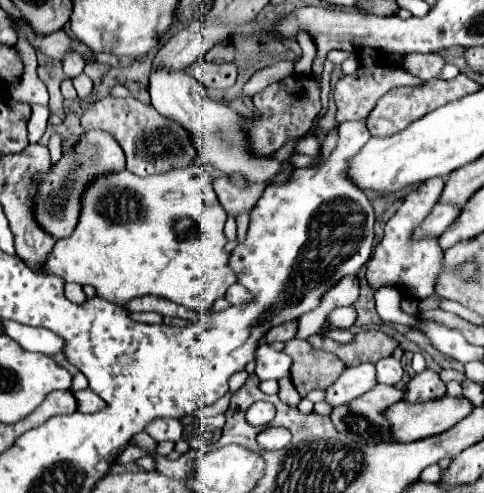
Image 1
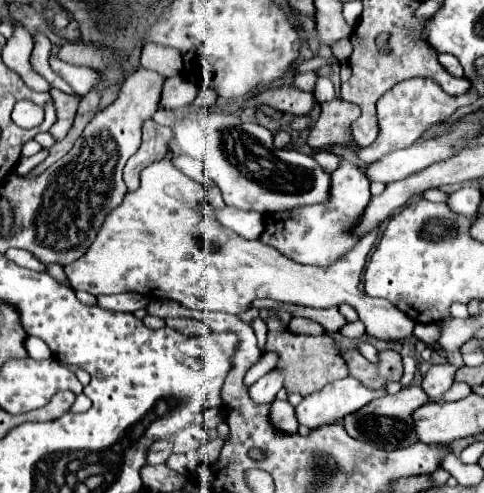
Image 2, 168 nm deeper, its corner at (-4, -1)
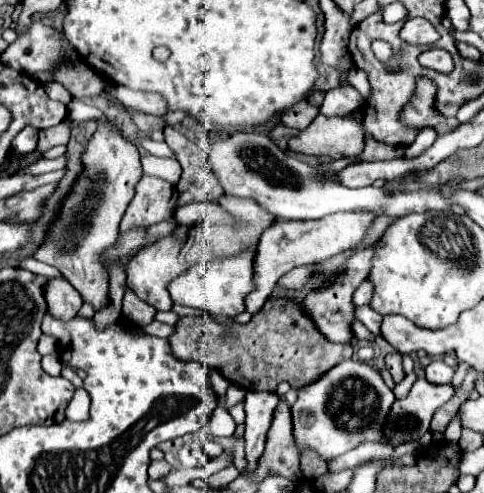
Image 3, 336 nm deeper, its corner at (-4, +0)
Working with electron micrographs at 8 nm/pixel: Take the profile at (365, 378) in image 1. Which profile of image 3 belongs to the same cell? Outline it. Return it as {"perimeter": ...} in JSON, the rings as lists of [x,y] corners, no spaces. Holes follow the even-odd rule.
{"perimeter":[[[358,359],[338,363],[316,381],[298,389],[298,399],[290,407],[292,435],[298,453],[312,449],[326,463],[330,463],[338,455],[352,451],[364,441],[382,443],[382,427],[388,419],[394,399],[396,397],[384,383],[378,367]]]}

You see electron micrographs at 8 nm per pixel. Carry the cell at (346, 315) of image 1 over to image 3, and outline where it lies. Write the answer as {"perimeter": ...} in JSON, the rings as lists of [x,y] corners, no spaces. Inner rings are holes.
{"perimeter":[[[364,281],[364,283],[356,289],[356,293],[354,293],[354,305],[356,305],[356,307],[368,305],[370,299],[372,299],[372,293],[374,293],[372,281]]]}

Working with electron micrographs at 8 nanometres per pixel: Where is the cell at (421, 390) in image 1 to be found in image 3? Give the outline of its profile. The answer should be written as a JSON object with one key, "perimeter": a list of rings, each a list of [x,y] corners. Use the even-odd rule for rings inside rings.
{"perimeter":[[[434,359],[428,367],[426,367],[426,379],[436,383],[436,385],[444,385],[450,383],[454,377],[454,369],[448,367],[442,359]]]}

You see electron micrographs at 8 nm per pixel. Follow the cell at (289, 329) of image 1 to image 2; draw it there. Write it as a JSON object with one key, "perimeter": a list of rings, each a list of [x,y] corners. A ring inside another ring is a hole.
{"perimeter":[[[292,318],[290,324],[288,324],[288,332],[292,334],[306,334],[306,336],[318,336],[318,334],[324,334],[324,328],[314,322],[314,320],[308,320],[308,318]]]}

